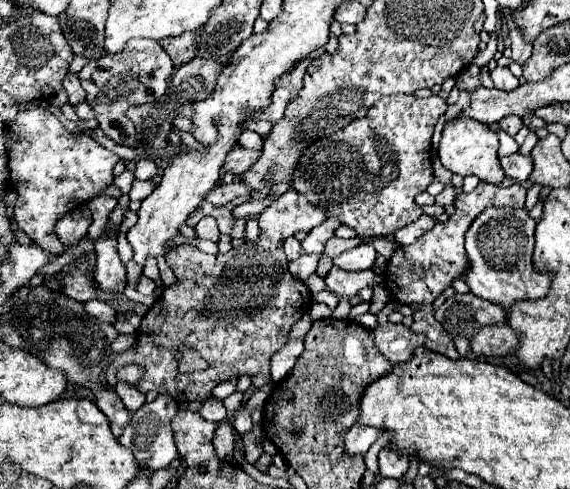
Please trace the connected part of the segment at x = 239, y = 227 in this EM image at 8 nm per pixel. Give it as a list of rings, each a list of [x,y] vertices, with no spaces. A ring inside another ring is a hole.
[[[241,200],[229,202],[227,206],[213,206],[209,202],[203,202],[199,206],[199,210],[195,210],[195,214],[191,214],[191,218],[187,218],[187,226],[194,228],[199,222],[199,218],[209,214],[209,216],[217,218],[218,228],[222,234],[227,234],[231,238],[245,238],[245,224],[247,224],[249,218],[233,218],[231,210],[237,204],[241,204]]]

